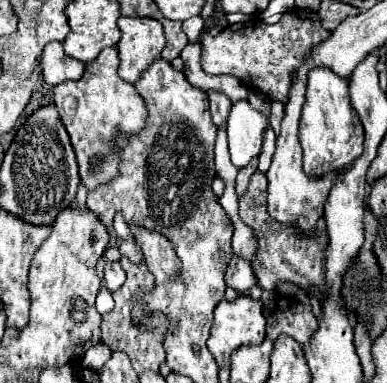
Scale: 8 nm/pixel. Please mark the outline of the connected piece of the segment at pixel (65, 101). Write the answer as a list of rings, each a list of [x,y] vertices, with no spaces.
[[[103,48],[99,56],[85,66],[85,74],[77,82],[63,82],[53,90],[53,102],[77,156],[81,182],[89,192],[101,184],[107,184],[107,180],[113,180],[119,174],[119,152],[113,148],[115,136],[119,132],[141,132],[147,120],[147,106],[143,100],[139,100],[135,86],[119,78],[117,66],[117,48]]]

